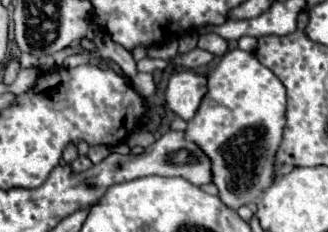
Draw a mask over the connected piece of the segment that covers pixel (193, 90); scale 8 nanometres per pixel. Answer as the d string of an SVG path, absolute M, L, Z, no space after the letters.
M176 71L168 81L166 105L178 117L190 121L196 115L204 95L206 95L204 75L198 75L194 71Z

